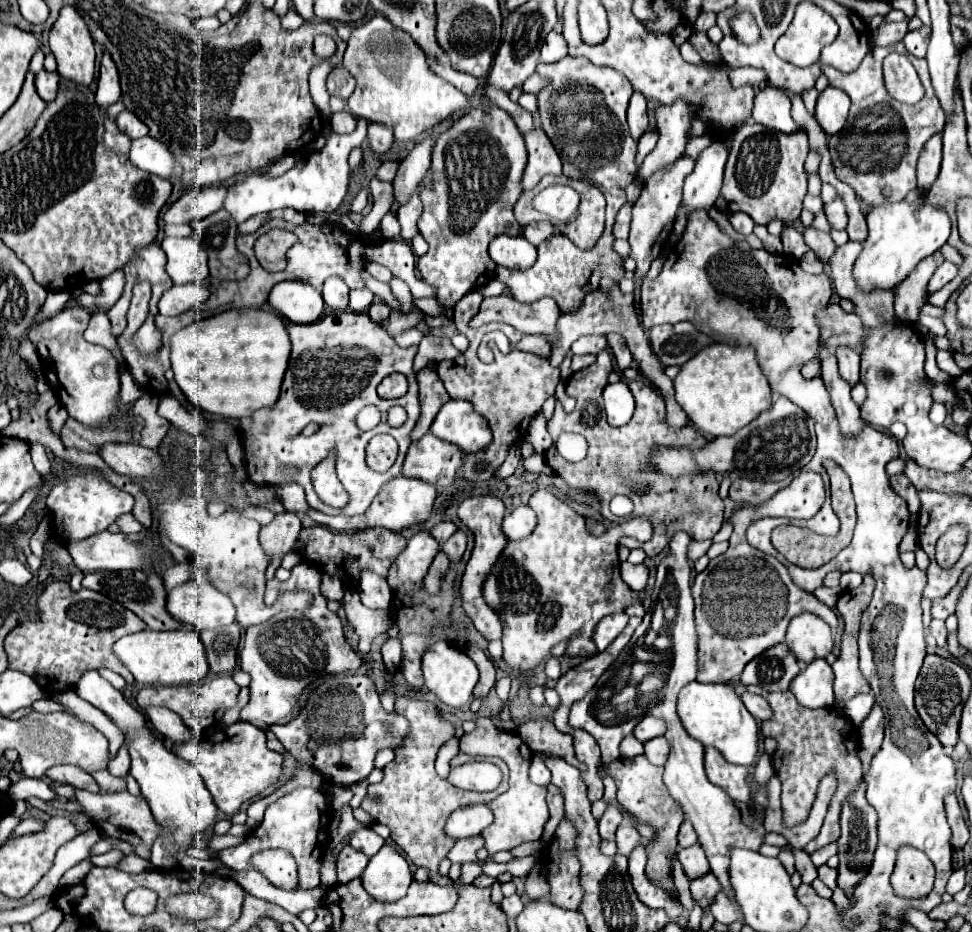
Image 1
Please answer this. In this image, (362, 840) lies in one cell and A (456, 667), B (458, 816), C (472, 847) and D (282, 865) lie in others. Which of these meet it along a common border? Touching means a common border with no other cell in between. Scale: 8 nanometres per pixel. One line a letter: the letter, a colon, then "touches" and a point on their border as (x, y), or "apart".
A: apart
B: apart
C: apart
D: apart

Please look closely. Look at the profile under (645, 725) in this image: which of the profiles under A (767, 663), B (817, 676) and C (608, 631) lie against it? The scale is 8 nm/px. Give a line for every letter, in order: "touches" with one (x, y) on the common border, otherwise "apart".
A: apart
B: apart
C: apart

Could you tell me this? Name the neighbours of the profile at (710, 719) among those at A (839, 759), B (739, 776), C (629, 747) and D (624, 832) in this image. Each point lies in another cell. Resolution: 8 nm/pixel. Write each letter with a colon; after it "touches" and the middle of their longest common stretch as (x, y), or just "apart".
A: touches (759, 730)
B: touches (727, 760)
C: apart
D: apart

